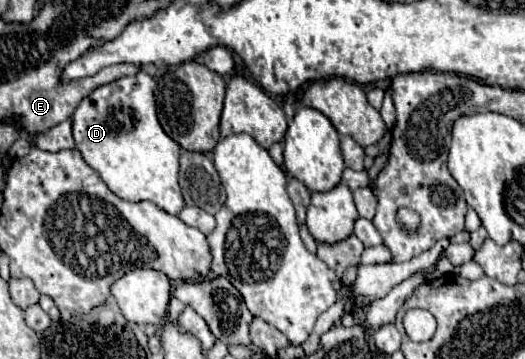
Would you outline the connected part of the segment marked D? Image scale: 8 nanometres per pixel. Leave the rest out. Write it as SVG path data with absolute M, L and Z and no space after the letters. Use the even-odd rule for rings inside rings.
M144 70L98 86L78 104L72 116L74 140L86 164L100 174L118 198L148 200L168 214L178 214L184 208L178 186L180 148L158 122L154 88L156 82Z

